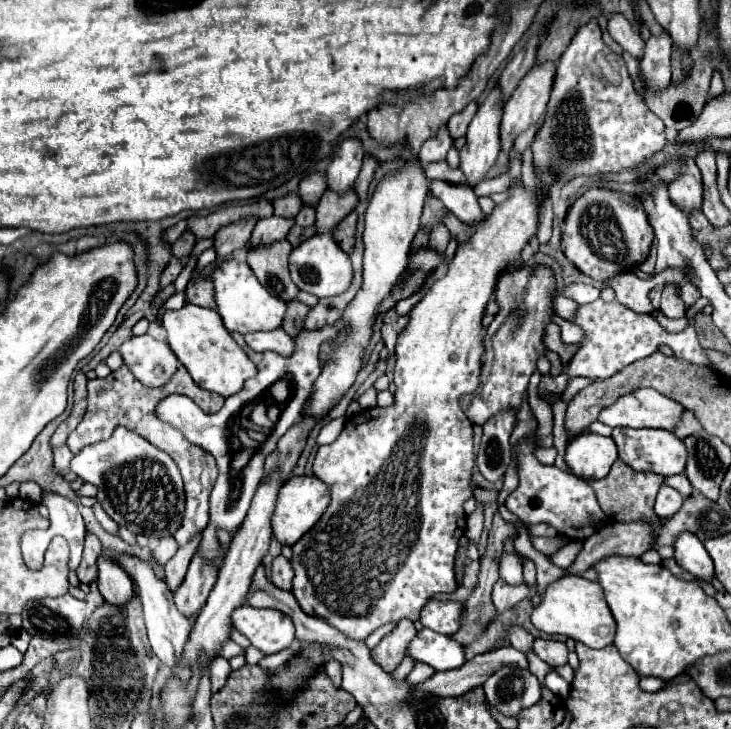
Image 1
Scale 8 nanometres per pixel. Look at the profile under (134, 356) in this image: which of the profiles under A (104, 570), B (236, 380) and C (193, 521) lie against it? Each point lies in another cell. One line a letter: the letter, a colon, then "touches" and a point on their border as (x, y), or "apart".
A: apart
B: touches (173, 351)
C: touches (148, 385)

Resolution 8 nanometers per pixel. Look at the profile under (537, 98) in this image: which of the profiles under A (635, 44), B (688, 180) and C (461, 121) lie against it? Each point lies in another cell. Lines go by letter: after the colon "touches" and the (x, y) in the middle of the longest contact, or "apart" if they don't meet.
A: apart
B: apart
C: apart

